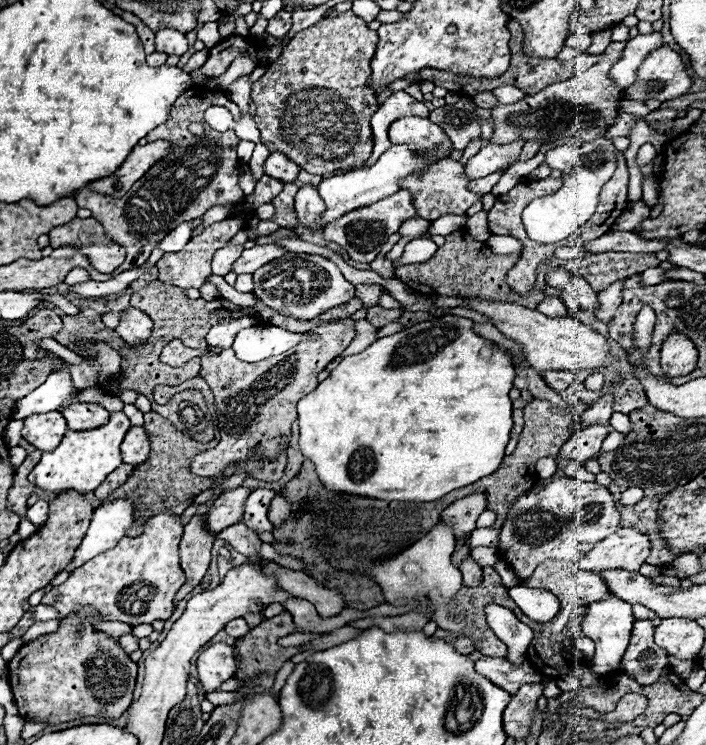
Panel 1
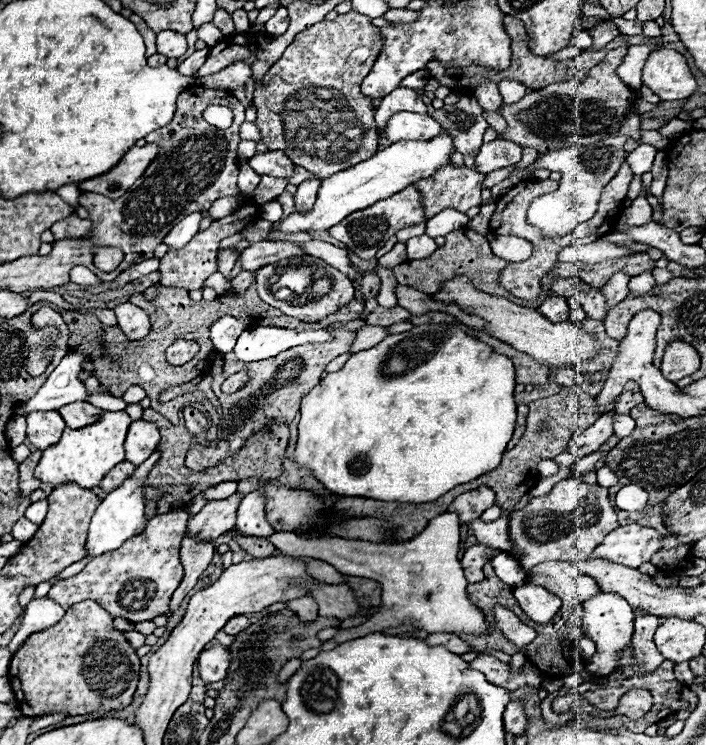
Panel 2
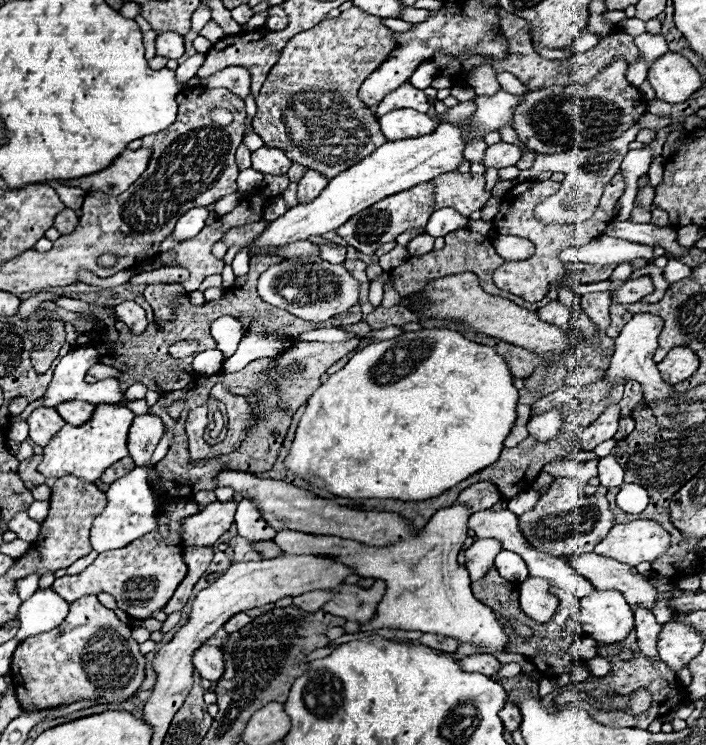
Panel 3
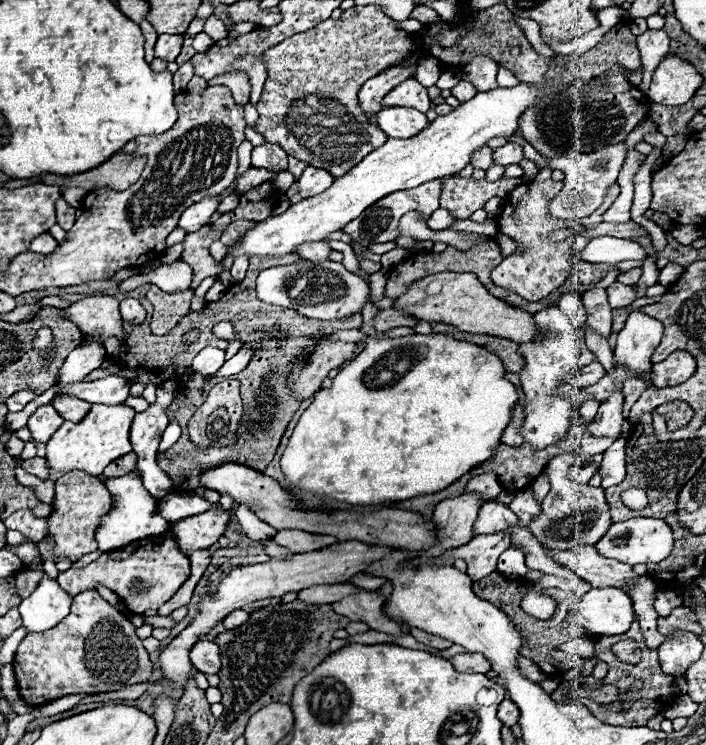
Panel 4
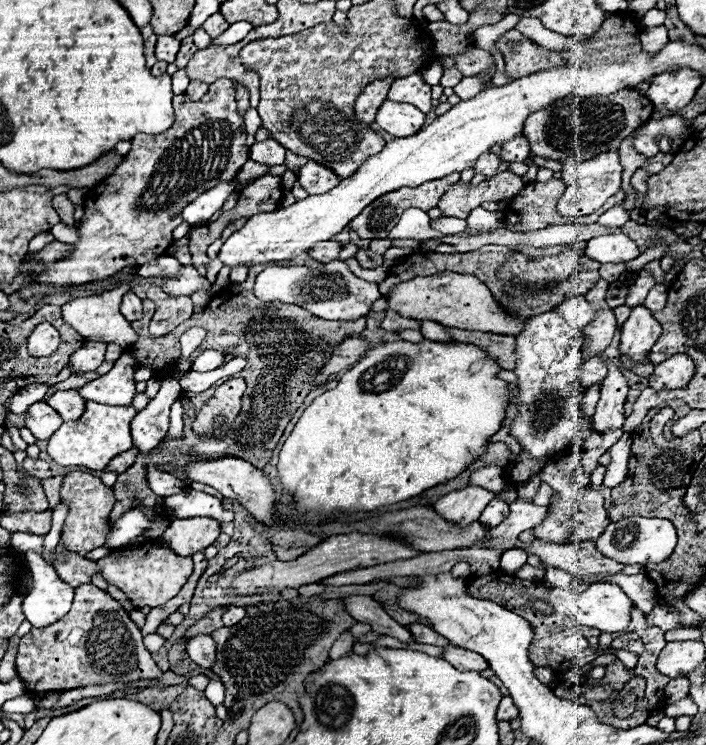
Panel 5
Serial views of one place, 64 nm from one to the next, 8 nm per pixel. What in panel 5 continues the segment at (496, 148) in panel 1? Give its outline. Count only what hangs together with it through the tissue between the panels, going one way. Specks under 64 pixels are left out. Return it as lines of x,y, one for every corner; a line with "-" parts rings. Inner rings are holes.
518,136
514,140
508,140
502,144
500,158
504,162
524,162
530,156
530,144
526,136

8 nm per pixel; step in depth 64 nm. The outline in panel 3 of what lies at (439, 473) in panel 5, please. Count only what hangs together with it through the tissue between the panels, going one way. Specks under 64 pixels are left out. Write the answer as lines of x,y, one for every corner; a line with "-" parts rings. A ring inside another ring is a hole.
446,328
406,332
392,340
368,344
326,384
316,388
284,466
296,478
338,498
424,500
424,496
438,496
444,488
452,488
500,456
516,420
516,404
518,390
512,384
508,364
490,346
476,344

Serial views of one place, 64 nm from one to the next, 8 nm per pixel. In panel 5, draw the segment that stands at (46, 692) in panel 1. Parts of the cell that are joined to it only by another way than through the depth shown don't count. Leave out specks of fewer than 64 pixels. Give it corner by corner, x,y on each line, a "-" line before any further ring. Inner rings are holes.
92,582
80,584
74,590
74,602
68,616
60,618
58,622
46,628
32,628
26,636
22,636
16,656
16,670
20,678
26,682
28,692
36,694
34,698
42,698
40,694
50,690
72,690
72,688
84,688
88,684
106,684
106,682
132,682
138,678
160,678
164,674
158,668
158,664
152,660
150,652
144,648
140,628
128,618
120,602
114,600
104,590
96,588
-
72,632
74,632
74,642
68,642

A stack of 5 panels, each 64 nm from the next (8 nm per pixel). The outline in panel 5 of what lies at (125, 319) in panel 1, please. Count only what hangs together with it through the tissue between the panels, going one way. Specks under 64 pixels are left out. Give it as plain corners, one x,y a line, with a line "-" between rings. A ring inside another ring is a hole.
128,290
128,292
124,294
122,312
124,312
124,316
126,316
128,320
132,320
132,322
142,316
142,300
140,300
132,290

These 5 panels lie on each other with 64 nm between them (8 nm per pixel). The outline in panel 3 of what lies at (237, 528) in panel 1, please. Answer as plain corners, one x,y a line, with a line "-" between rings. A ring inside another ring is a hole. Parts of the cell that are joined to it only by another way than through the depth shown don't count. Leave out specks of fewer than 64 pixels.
264,540
264,542
256,542
254,548
266,558
266,556
280,556
280,548
272,542
272,540

